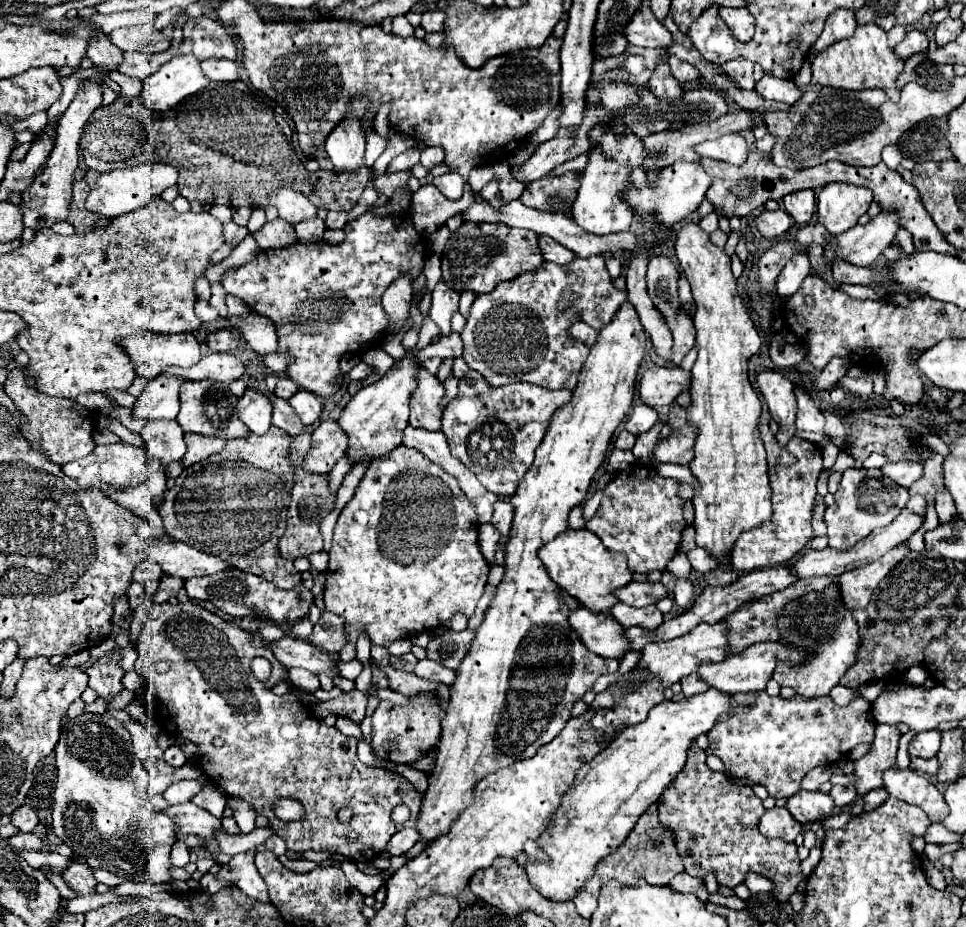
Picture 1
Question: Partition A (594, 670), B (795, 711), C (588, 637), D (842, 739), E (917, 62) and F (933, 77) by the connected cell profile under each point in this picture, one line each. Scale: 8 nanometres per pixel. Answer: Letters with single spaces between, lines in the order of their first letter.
A
B D
C
E F

